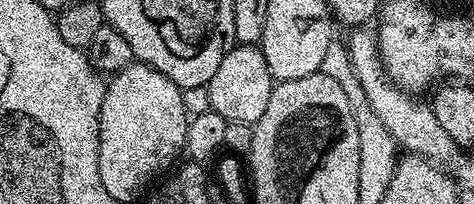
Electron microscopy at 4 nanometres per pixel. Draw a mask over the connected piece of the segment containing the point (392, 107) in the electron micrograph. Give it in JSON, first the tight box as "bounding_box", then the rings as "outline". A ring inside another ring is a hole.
{"bounding_box":[346,26,458,158],"outline":[[[364,26],[357,27],[346,39],[346,47],[350,54],[350,62],[354,66],[354,74],[358,76],[358,82],[362,82],[362,90],[366,92],[366,102],[370,102],[370,110],[378,114],[382,126],[390,130],[397,145],[405,153],[419,154],[425,158],[435,157],[435,152],[457,151],[458,145],[452,141],[450,134],[438,126],[438,118],[434,118],[431,103],[415,100],[408,92],[403,92],[390,79],[382,59],[382,53],[375,31],[367,32]]]}

